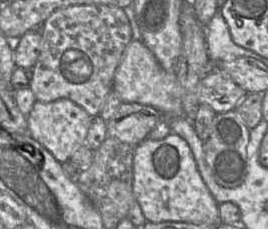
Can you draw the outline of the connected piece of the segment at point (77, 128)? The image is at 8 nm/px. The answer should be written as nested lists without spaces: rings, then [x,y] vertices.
[[[62,98],[53,102],[35,101],[26,117],[30,136],[44,146],[60,163],[67,162],[79,147],[86,143],[92,117],[73,101]]]

